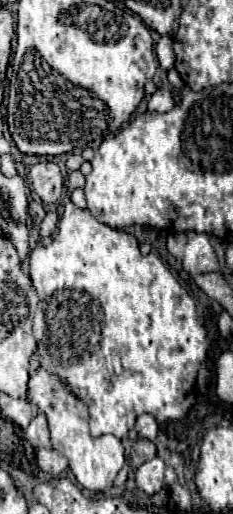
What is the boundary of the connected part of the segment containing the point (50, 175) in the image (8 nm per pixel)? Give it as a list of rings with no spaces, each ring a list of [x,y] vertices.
[[[38,162],[30,168],[30,182],[44,204],[54,204],[64,194],[64,178],[54,162]]]

